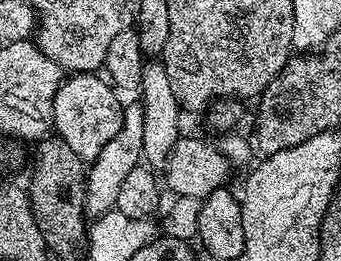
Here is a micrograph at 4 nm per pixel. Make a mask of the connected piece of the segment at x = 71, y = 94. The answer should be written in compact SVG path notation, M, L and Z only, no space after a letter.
M74 73L66 76L53 100L53 127L82 161L92 163L99 151L119 135L123 101L116 97L114 86L104 76Z

